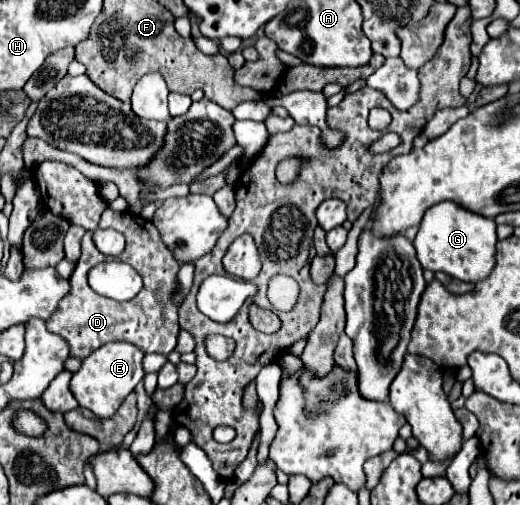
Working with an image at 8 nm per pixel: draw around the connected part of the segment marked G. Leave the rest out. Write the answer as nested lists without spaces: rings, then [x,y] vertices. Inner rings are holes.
[[[439,202],[425,212],[419,232],[415,236],[415,250],[421,266],[431,272],[447,272],[449,276],[463,282],[479,282],[487,278],[495,266],[495,222],[483,218],[455,202]]]

